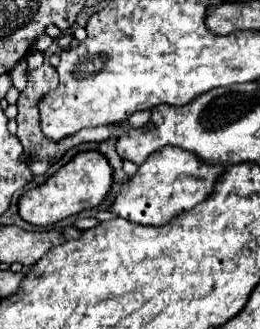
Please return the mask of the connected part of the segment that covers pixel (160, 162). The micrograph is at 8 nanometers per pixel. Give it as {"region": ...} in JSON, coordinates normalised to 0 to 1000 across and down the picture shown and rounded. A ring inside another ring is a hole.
{"region":[[[642,444],[581,468],[581,480],[565,480],[565,492],[535,505],[527,529],[442,602],[427,638],[496,675],[612,687],[796,608],[858,517],[865,511],[850,498],[804,498],[765,486],[765,474],[742,462]]]}

